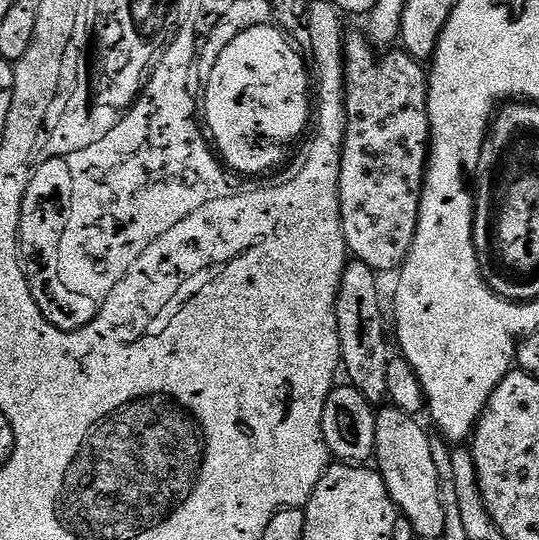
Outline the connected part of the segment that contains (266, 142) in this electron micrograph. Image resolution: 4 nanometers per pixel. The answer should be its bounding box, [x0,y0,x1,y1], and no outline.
[201,25,313,175]

